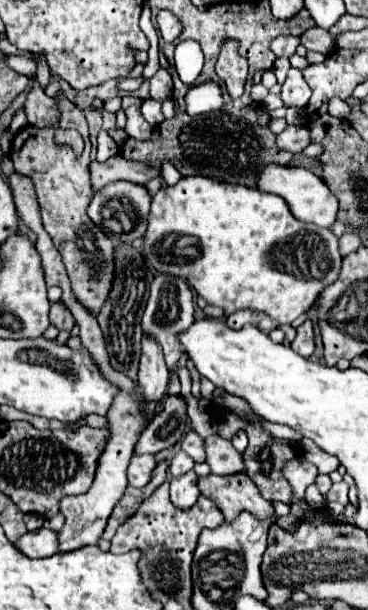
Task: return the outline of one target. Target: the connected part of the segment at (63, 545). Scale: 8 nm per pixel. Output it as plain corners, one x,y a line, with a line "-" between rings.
136,387
132,393
128,391
120,391
112,403
112,411
106,415
108,417
108,429
110,429
110,439
106,443
106,449
100,455
98,461
98,469
96,469
96,479
90,487
90,491
86,495
78,495
78,497
64,497
60,501
60,513
64,515
64,527
58,531
58,551
60,553
68,553
68,551
76,551
82,549
86,545
96,545
106,521
114,509
114,505
122,499
124,489
128,485
126,479
126,467
128,461
134,453
134,445
140,439
142,431
148,425
148,419
142,415
142,405
148,403
148,399
144,397
142,389

